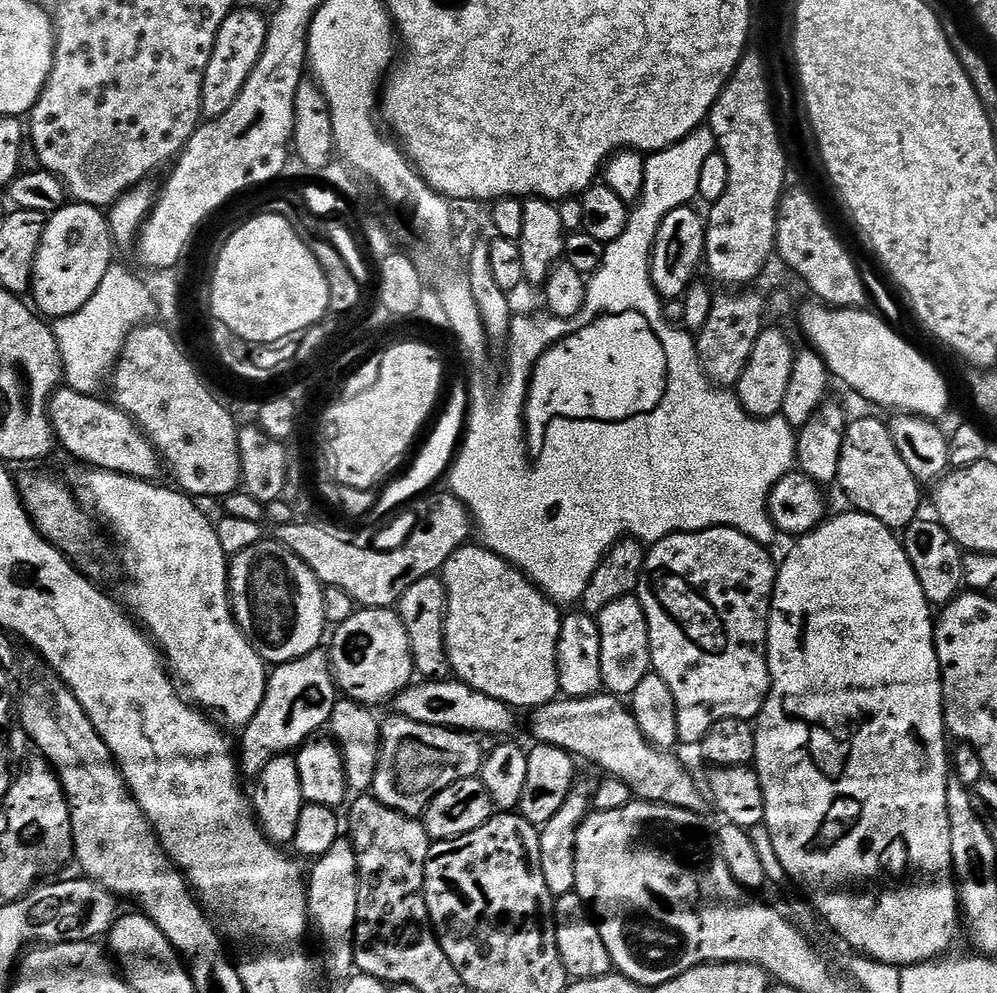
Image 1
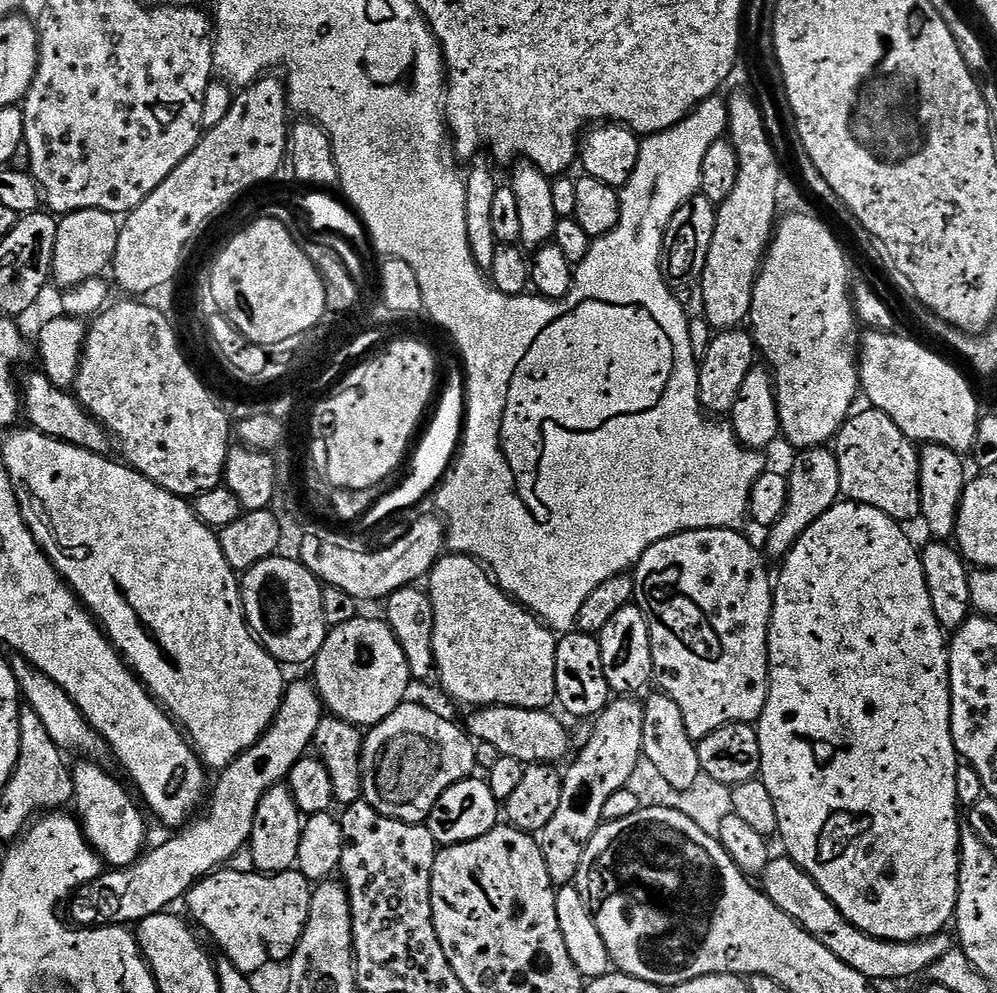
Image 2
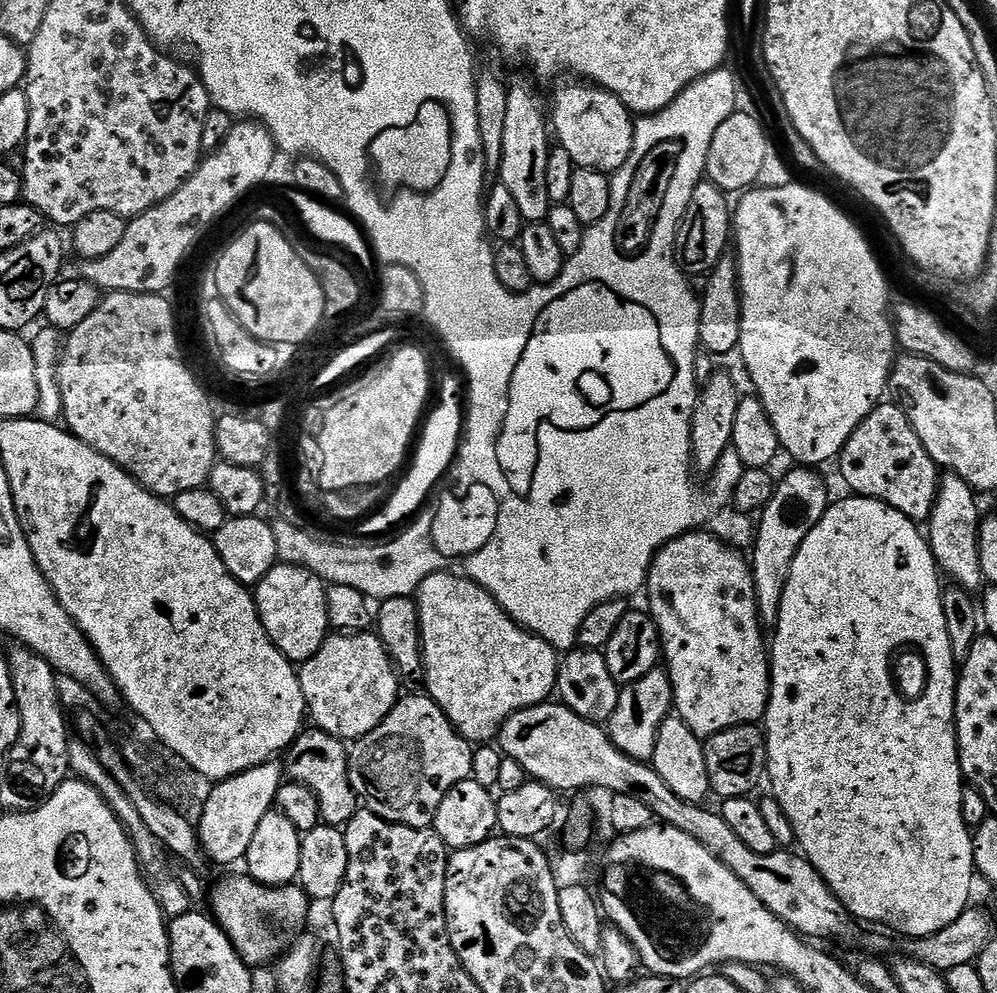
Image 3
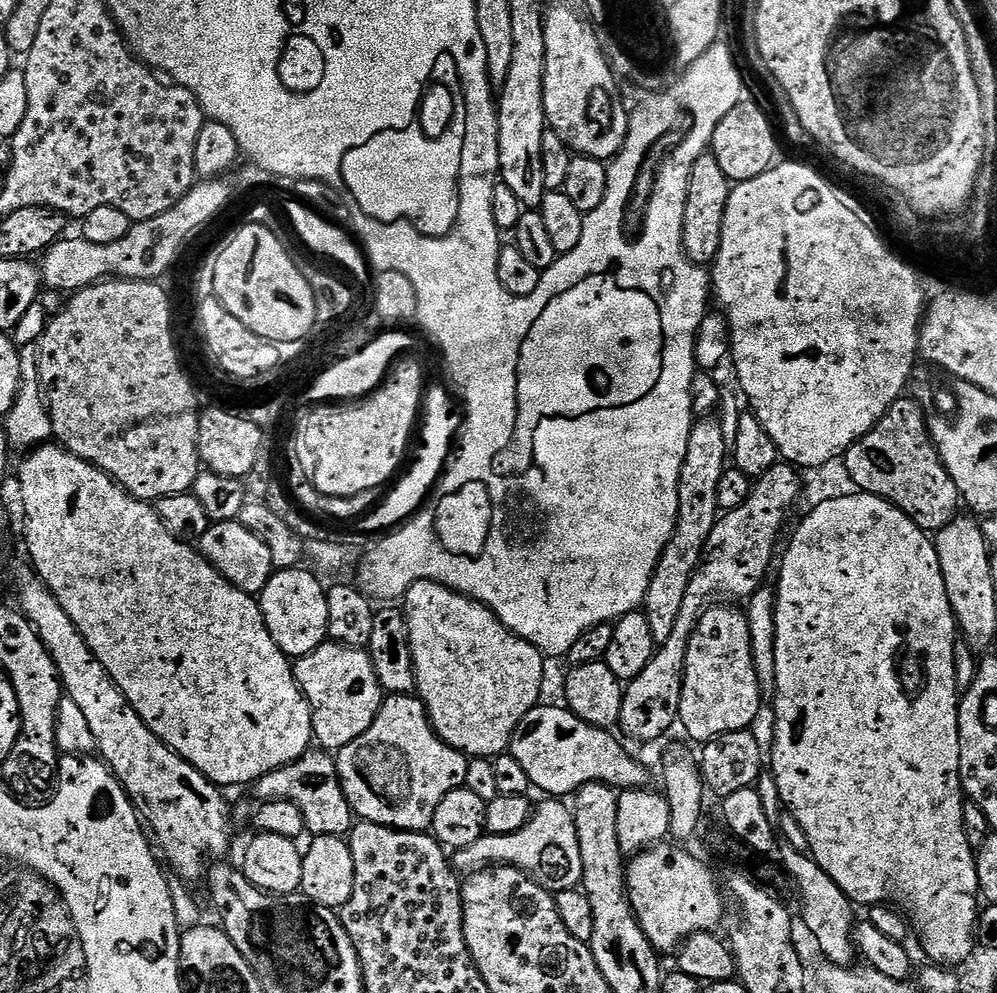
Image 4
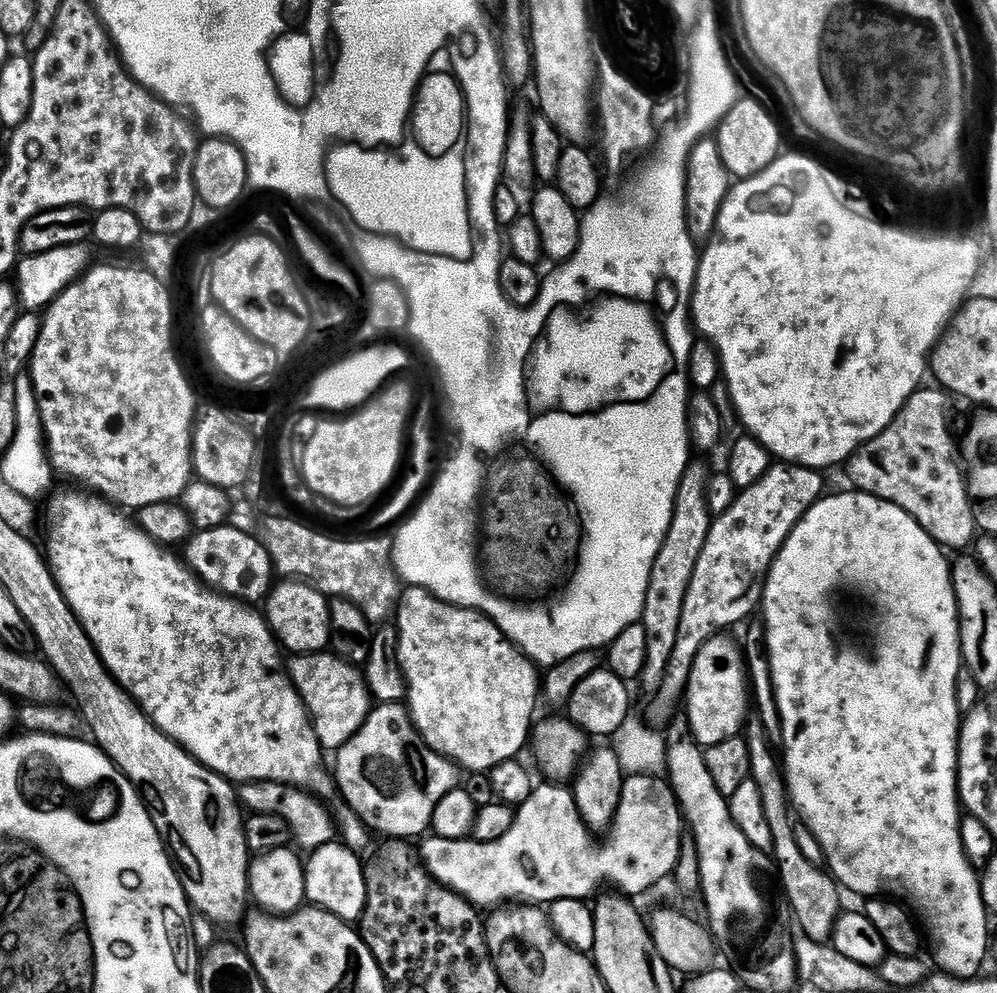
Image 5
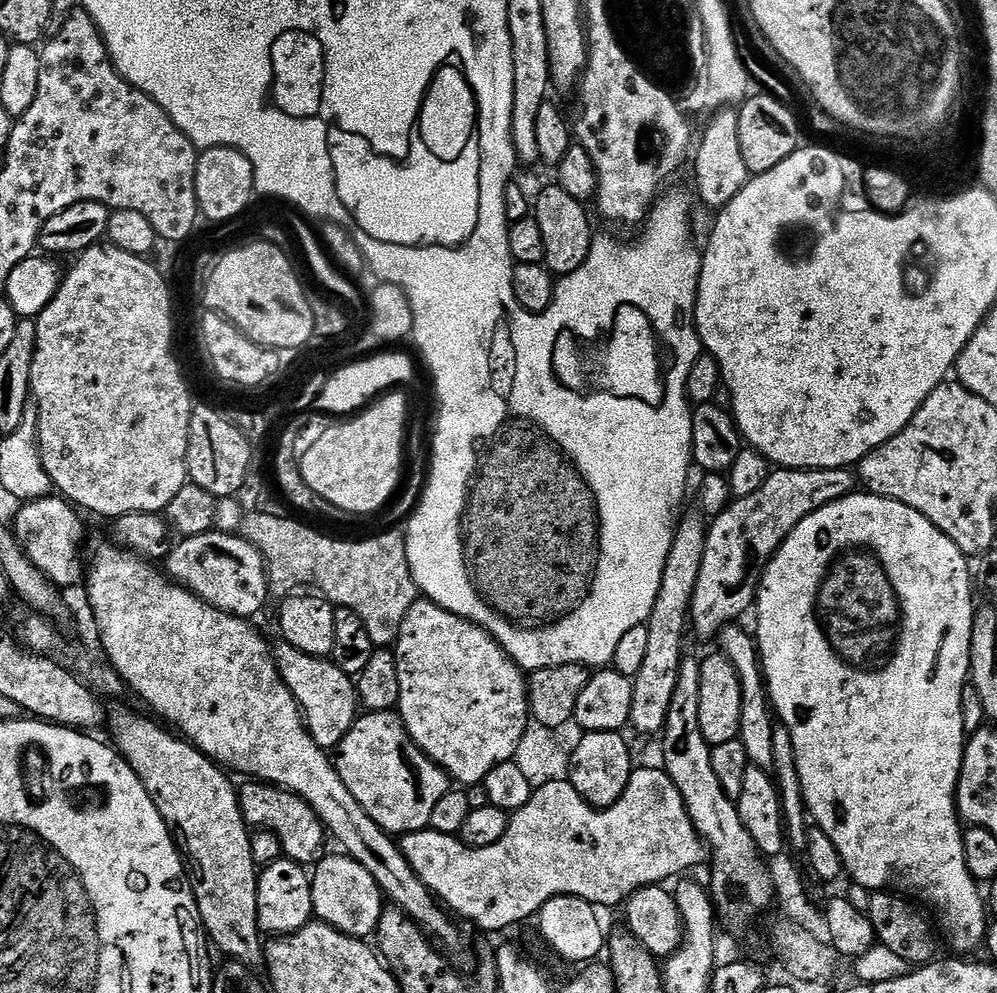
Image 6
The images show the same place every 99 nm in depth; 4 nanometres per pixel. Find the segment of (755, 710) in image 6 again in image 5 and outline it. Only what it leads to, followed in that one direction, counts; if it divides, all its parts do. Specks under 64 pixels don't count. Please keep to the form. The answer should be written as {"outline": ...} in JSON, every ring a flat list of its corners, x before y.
{"outline":[[758,720,751,721,746,728,748,749,751,752,751,768,753,779,762,794,763,809,766,810,766,818,770,824,772,840,772,856,778,873,781,887,786,892,789,907,796,916,801,933,820,943,827,943,832,936,833,926,839,916,841,889,835,879,826,873,821,867,814,865,803,857,798,850,798,844,794,841,793,821,788,818,787,785,783,780,783,773,779,761,774,760,770,752,770,744,767,733]]}

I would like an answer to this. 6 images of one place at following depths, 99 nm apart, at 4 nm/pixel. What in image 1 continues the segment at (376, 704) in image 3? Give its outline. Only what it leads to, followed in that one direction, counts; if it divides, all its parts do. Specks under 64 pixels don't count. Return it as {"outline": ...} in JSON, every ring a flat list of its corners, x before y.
{"outline":[[361,607,335,629,330,663,336,687,347,699,361,706,391,701,414,680,410,638,399,611]]}

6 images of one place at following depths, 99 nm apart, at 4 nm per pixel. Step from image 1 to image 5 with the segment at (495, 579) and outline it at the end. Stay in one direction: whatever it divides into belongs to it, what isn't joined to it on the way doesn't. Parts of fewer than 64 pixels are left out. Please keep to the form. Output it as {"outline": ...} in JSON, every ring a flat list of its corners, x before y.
{"outline":[[405,587,395,616,394,623,400,634,400,665,406,681,406,704,424,743,461,769,469,768,472,772,488,774,502,762,517,759,529,743,534,727,532,715,536,712,536,695,540,696,542,692,541,677,536,677,537,665,493,620,473,608,448,604,424,588]]}

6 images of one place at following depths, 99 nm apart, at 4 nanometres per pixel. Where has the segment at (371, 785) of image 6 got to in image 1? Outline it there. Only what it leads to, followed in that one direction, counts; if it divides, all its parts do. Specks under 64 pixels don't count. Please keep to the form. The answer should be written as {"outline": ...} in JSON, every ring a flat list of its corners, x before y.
{"outline":[[391,718,384,720,382,735,380,738,380,756,376,759,376,773,372,779,371,795,388,808,401,812,404,816,413,818,423,817,428,809,428,803,439,792,446,790,459,780,473,779,482,767,482,751,476,745,477,737,467,732,457,732,451,728,439,728,438,726,426,726,413,720,403,718]]}

